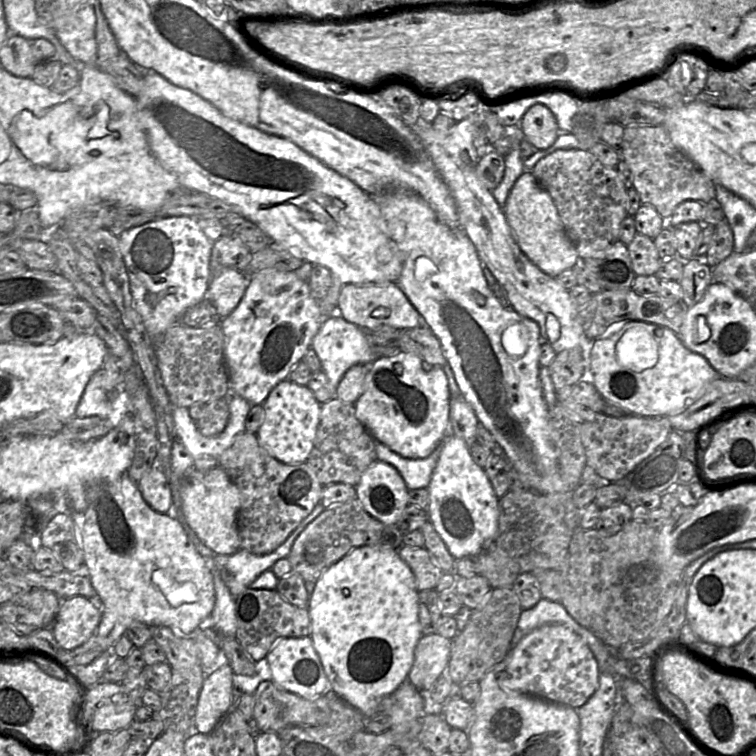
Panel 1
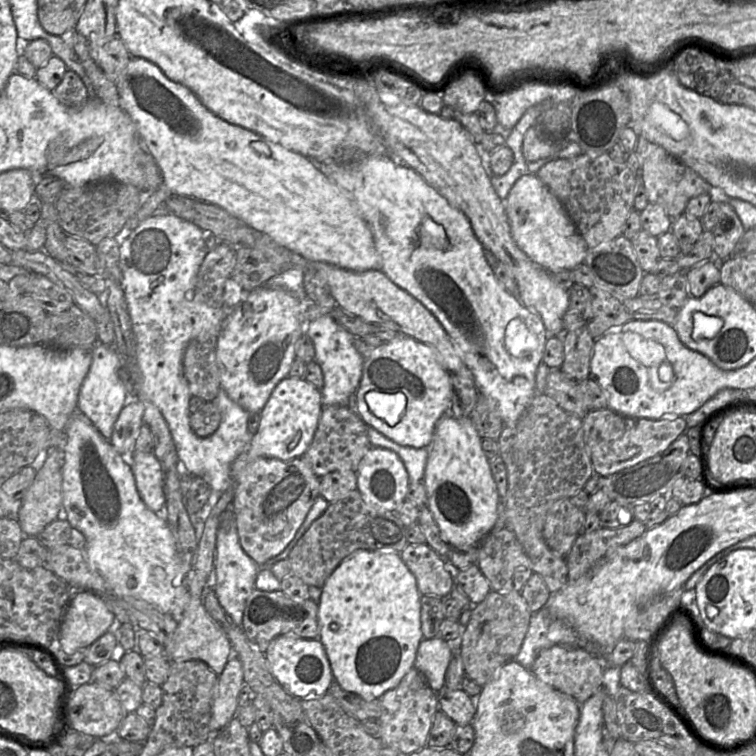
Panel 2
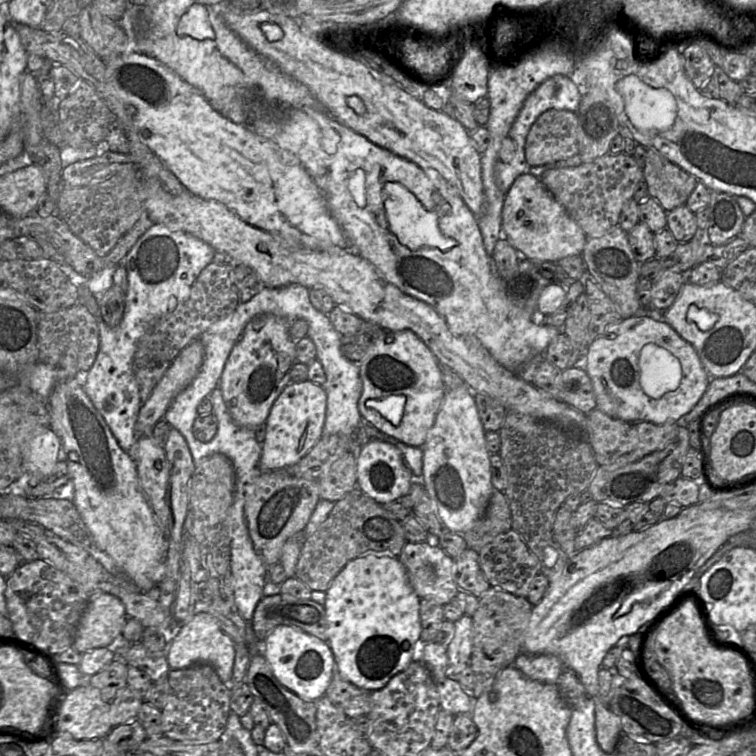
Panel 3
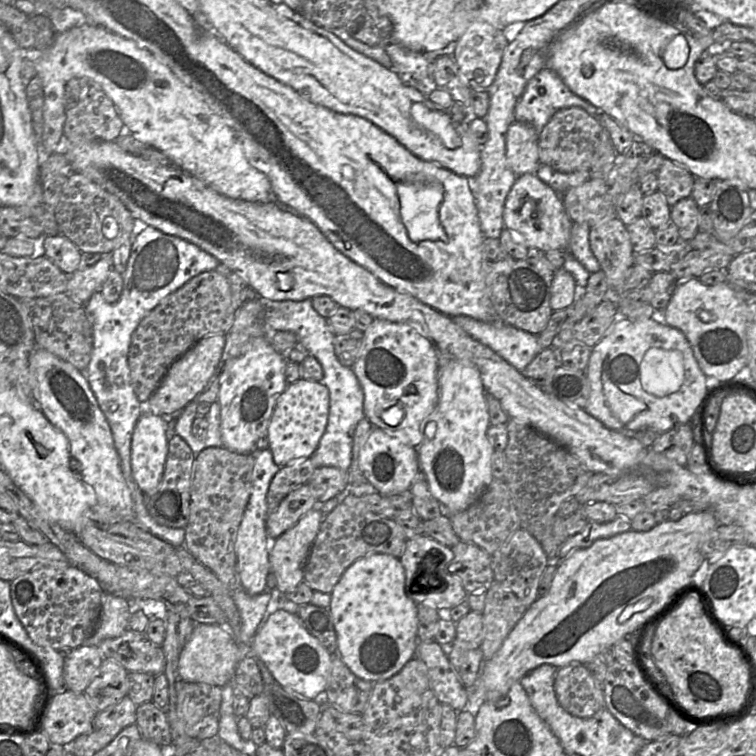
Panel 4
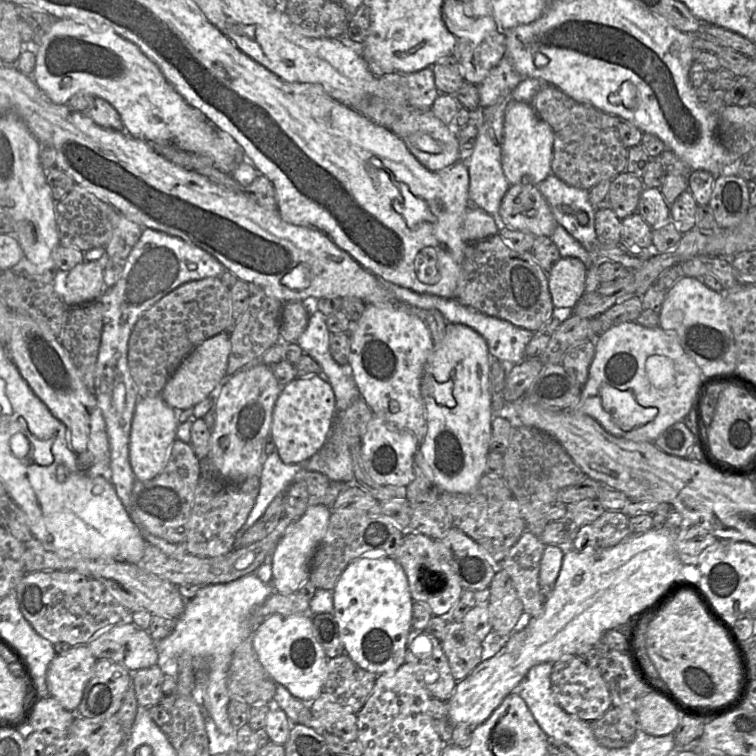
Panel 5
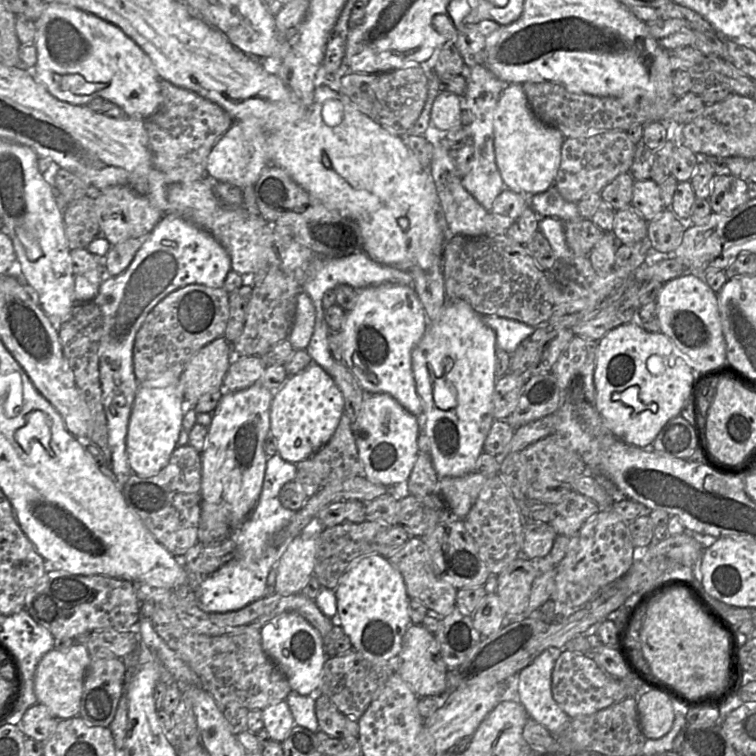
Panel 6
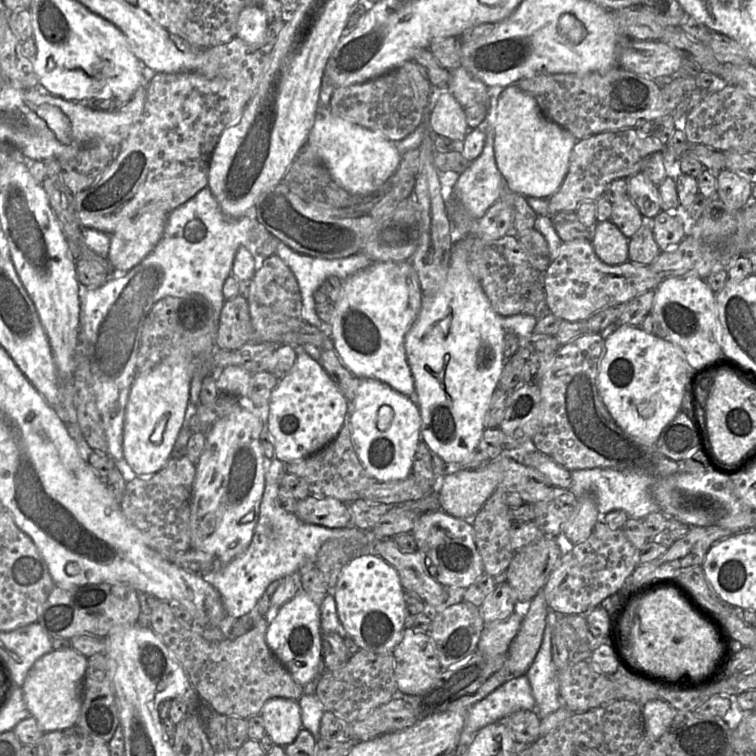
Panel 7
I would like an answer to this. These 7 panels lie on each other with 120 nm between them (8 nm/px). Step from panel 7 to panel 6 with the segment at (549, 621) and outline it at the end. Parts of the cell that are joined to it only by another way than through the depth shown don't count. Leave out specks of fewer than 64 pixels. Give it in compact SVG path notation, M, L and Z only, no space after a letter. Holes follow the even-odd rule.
M548 649L540 653L518 674L519 702L529 718L533 719L553 736L557 736L571 720L552 696L552 672L555 655Z

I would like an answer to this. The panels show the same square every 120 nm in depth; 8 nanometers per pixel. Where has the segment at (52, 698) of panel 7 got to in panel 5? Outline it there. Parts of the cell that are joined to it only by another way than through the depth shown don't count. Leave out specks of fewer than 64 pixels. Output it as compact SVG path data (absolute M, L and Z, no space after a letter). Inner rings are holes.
M87 645L73 646L51 661L46 676L47 687L64 709L76 712L96 662Z

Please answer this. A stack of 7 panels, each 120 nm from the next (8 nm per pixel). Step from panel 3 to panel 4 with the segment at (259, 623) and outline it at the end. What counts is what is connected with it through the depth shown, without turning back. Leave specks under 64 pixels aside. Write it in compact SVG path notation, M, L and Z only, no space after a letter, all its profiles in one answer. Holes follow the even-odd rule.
M311 603L298 607L297 616L306 630L332 655L337 655L337 635L329 608Z

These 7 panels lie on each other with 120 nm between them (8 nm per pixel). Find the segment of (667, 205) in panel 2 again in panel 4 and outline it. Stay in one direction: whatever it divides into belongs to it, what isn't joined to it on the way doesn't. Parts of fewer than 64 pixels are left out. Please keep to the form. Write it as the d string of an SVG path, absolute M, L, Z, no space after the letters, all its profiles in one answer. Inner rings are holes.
M665 158L656 174L658 191L665 196L670 206L691 196L695 177L684 166Z

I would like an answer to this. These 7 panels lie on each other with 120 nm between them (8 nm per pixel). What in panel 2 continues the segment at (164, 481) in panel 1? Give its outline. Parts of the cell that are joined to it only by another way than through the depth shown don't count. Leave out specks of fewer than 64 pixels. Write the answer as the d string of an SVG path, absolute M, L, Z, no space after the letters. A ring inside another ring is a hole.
M125 452L123 460L132 468L139 495L145 505L155 513L163 515L165 508L164 477L161 463L153 452L135 453Z

